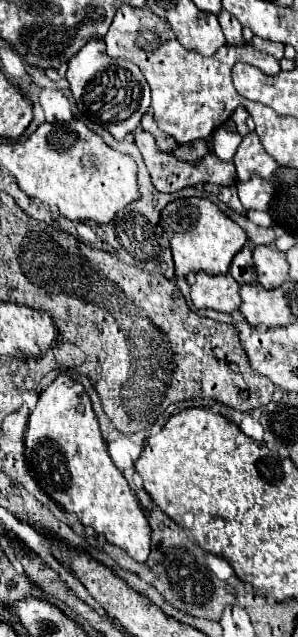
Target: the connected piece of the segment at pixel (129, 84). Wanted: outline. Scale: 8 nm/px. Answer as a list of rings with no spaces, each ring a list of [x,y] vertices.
[[[89,41],[71,61],[67,69],[67,81],[83,121],[107,129],[117,141],[123,141],[127,133],[135,131],[143,115],[151,107],[151,89],[135,63],[125,59],[109,59],[105,55],[103,41]]]

